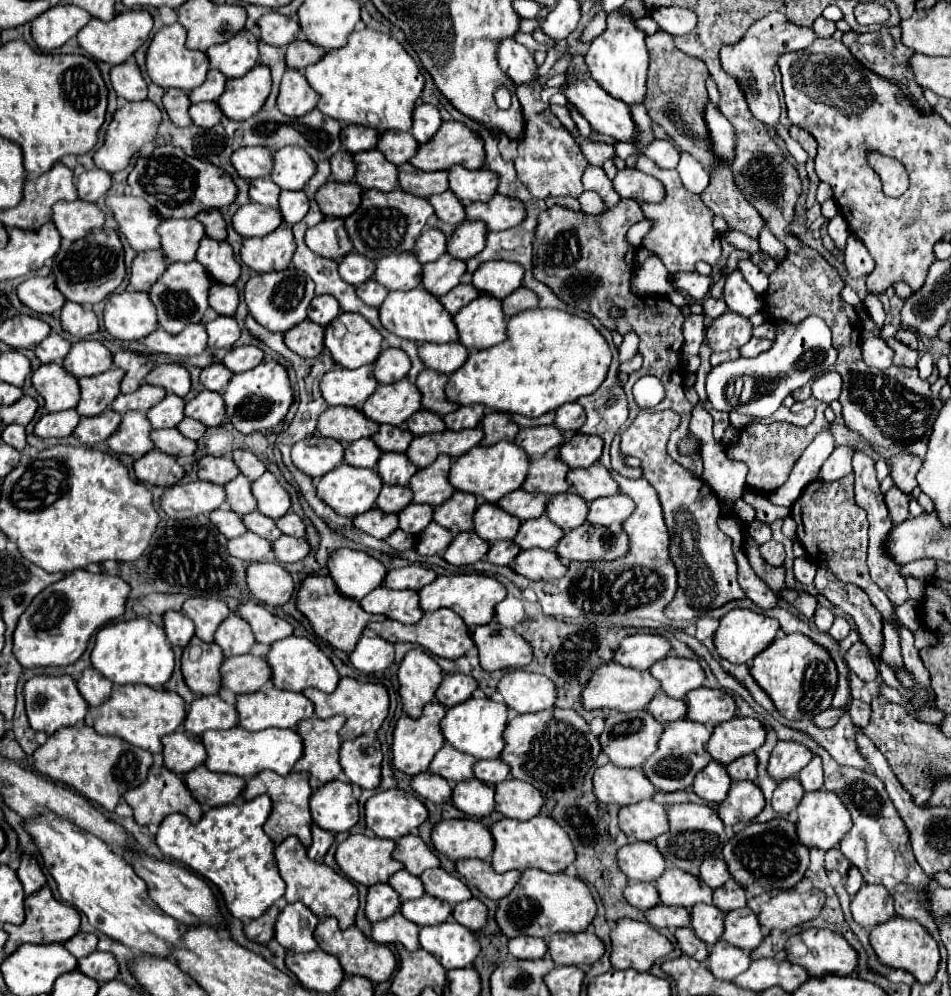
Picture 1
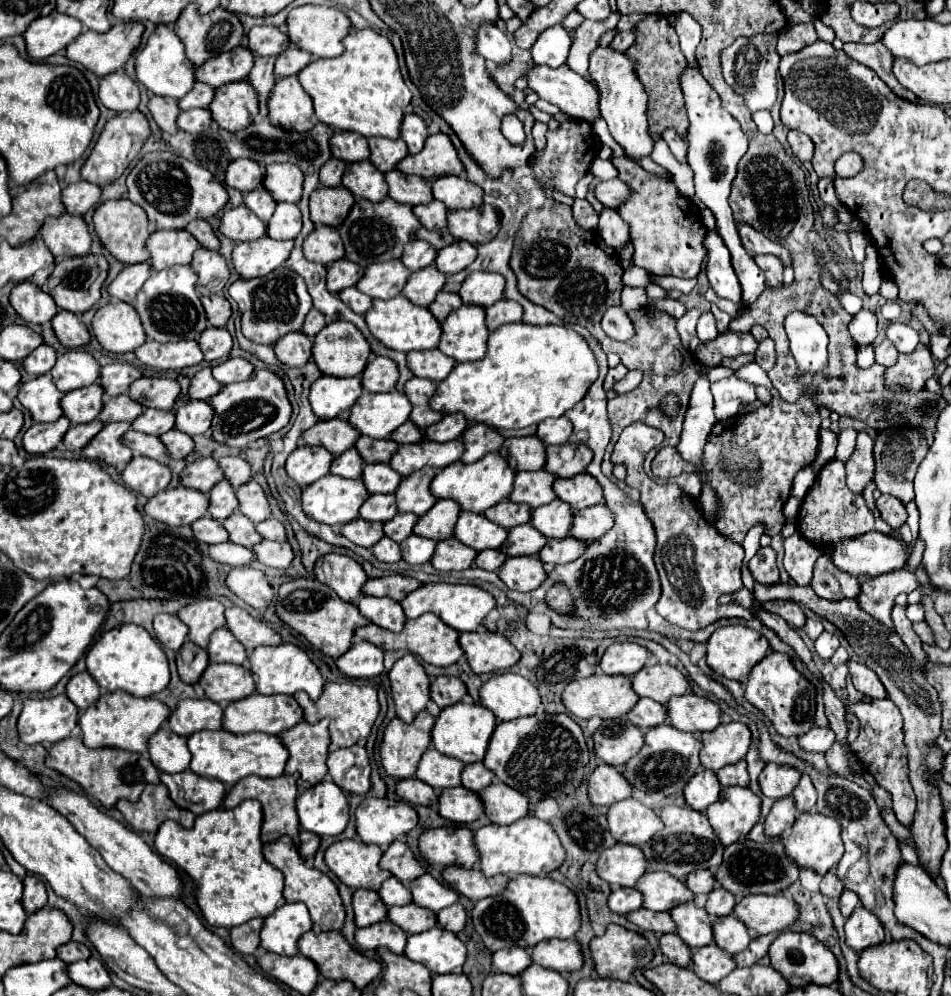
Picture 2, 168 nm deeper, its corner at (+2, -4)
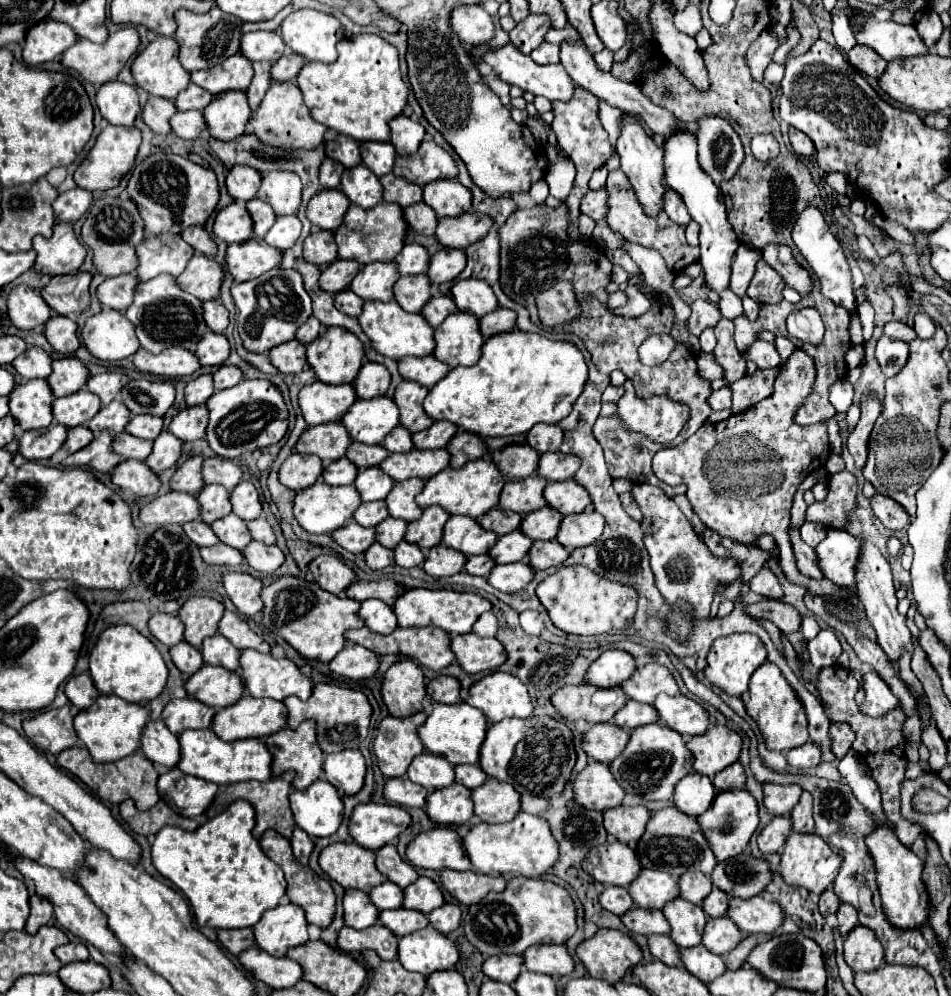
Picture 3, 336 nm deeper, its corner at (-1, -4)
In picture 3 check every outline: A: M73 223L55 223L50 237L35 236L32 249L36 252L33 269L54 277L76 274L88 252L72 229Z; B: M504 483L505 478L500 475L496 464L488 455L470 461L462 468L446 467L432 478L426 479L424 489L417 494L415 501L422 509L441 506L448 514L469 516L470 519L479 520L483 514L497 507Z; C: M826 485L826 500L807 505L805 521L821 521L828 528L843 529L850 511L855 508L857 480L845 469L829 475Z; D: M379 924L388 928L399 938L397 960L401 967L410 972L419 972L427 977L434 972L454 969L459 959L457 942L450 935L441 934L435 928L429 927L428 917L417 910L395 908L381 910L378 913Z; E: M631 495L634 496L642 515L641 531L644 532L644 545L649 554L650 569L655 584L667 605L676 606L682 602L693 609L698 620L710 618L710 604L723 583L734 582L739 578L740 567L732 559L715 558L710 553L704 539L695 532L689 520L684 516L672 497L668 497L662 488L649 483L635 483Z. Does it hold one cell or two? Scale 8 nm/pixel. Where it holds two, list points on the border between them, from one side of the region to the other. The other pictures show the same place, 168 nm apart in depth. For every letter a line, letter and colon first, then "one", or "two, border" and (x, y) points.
A: one
B: one
C: one
D: two, border (428, 927), (412, 931), (399, 938)
E: one

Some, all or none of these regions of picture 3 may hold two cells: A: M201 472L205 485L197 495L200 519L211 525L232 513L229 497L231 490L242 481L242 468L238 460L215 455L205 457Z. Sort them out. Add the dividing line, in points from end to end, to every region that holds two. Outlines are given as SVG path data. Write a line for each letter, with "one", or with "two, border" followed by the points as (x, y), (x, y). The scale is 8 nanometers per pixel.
A: two, border (205, 485), (219, 483), (229, 493)

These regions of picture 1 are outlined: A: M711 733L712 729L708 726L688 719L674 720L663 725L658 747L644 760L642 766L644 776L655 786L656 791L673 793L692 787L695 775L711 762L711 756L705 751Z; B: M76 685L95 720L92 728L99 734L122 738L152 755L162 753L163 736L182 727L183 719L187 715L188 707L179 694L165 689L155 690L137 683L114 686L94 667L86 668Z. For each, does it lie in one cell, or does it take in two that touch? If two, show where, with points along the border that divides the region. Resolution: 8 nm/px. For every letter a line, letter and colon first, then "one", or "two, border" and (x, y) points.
A: one
B: two, border (115, 686), (104, 700), (98, 705), (90, 707)

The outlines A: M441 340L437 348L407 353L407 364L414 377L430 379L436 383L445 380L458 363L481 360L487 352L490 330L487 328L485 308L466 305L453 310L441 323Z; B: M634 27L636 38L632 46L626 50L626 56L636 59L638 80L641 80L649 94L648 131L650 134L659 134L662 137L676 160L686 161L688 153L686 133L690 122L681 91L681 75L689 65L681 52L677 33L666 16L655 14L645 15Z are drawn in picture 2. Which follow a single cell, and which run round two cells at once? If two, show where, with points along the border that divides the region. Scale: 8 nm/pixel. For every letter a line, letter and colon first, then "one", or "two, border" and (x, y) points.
A: two, border (438, 346), (447, 355), (457, 363)
B: two, border (659, 134), (664, 129), (671, 128), (685, 139)

